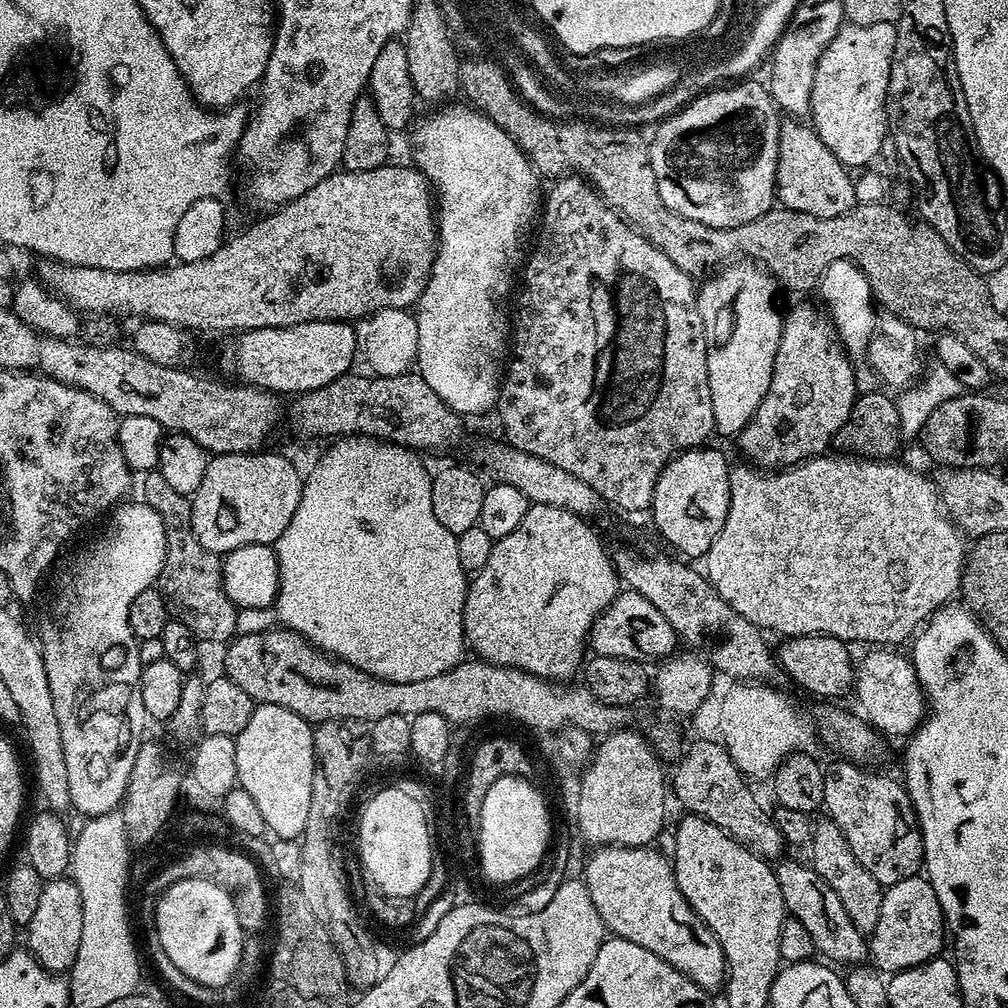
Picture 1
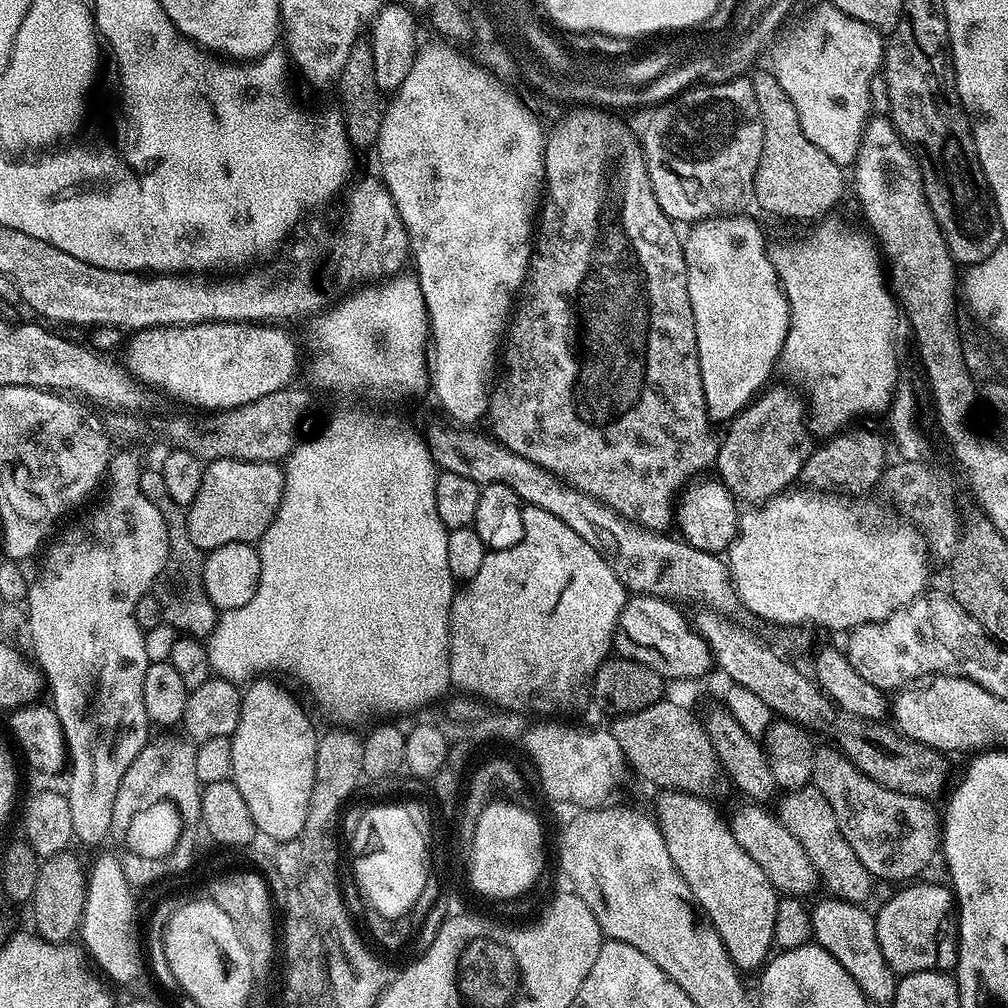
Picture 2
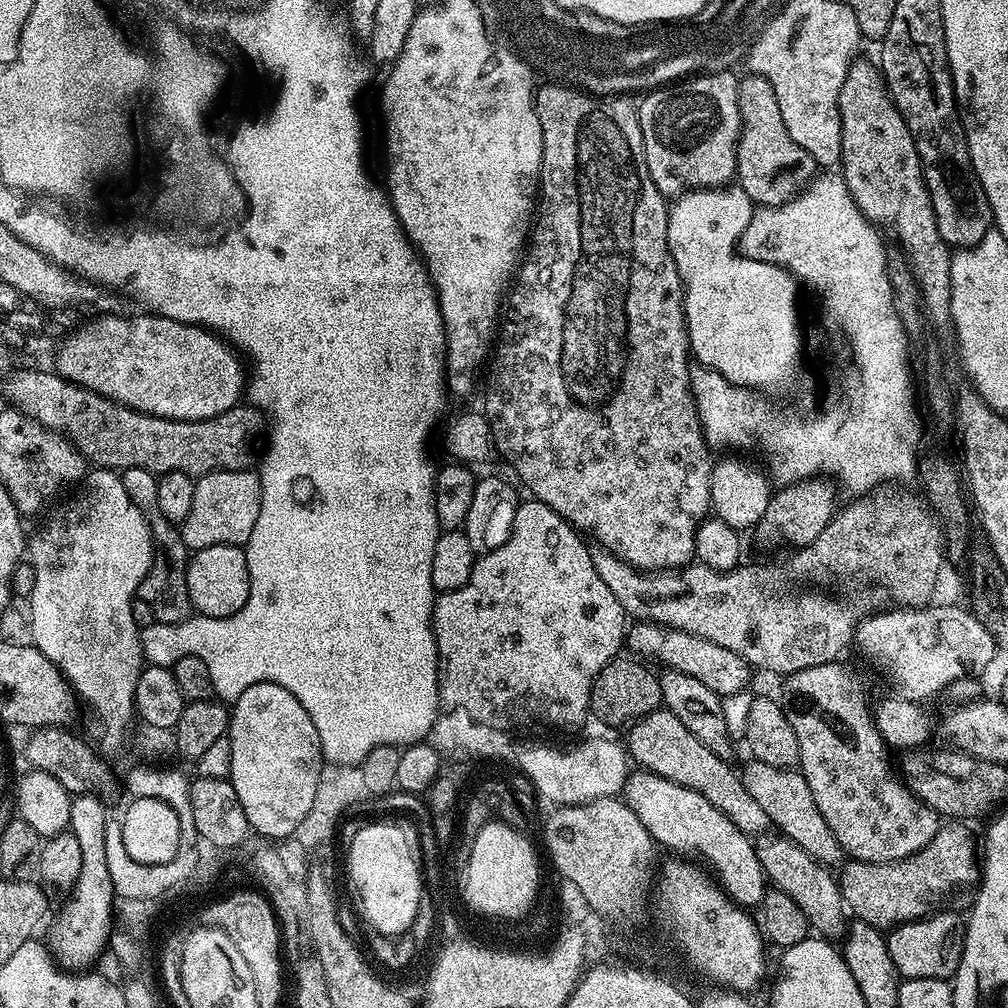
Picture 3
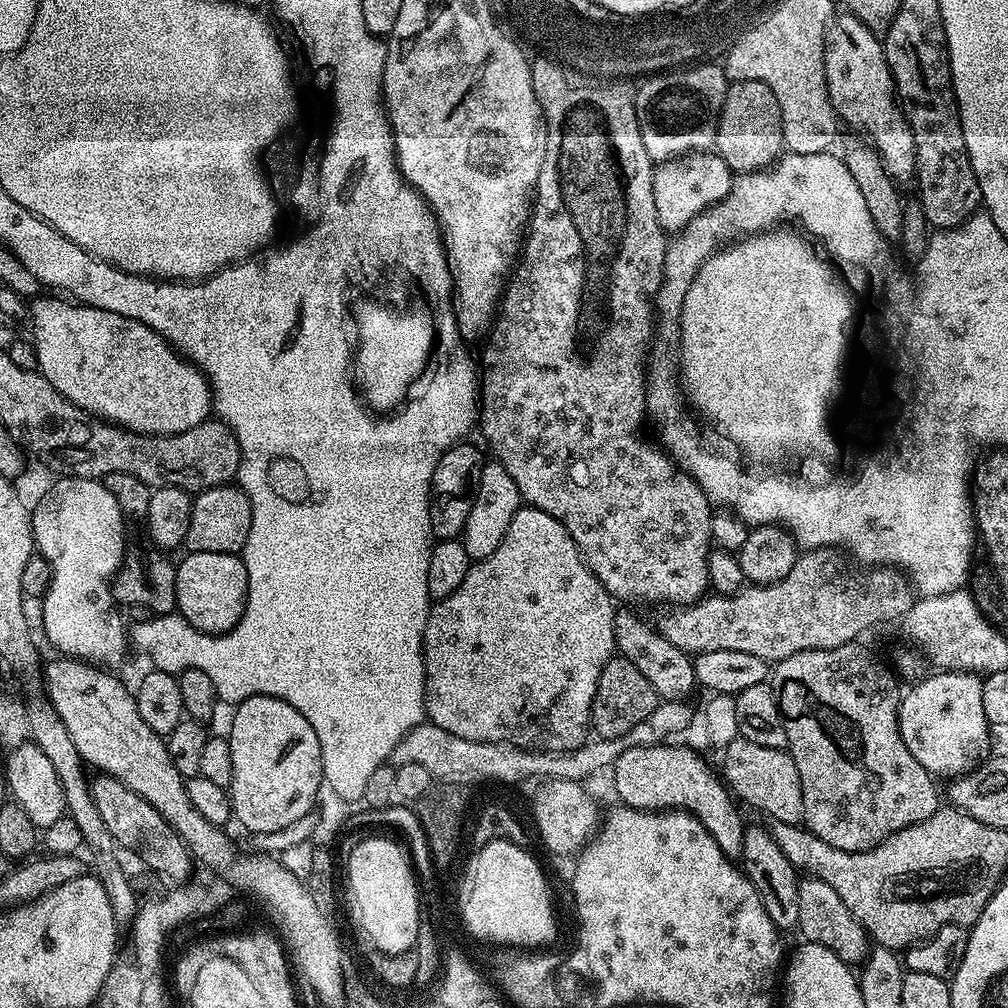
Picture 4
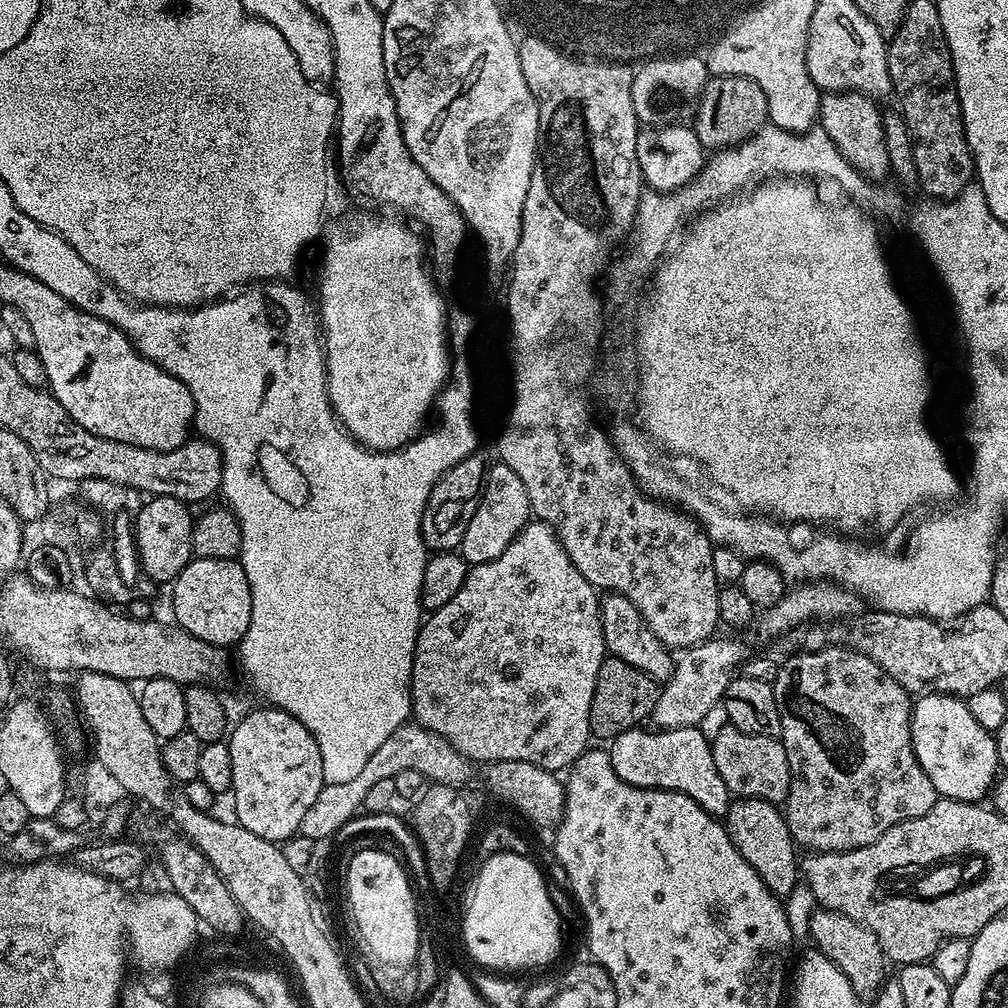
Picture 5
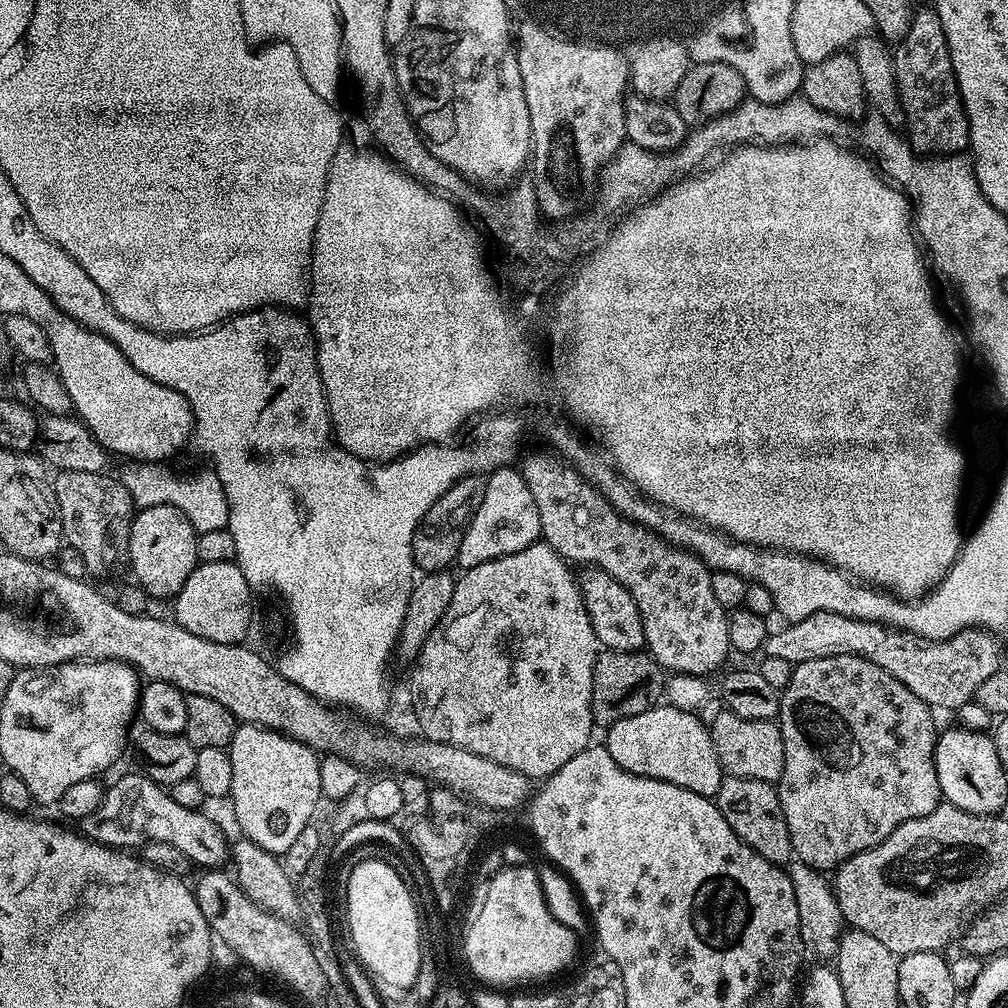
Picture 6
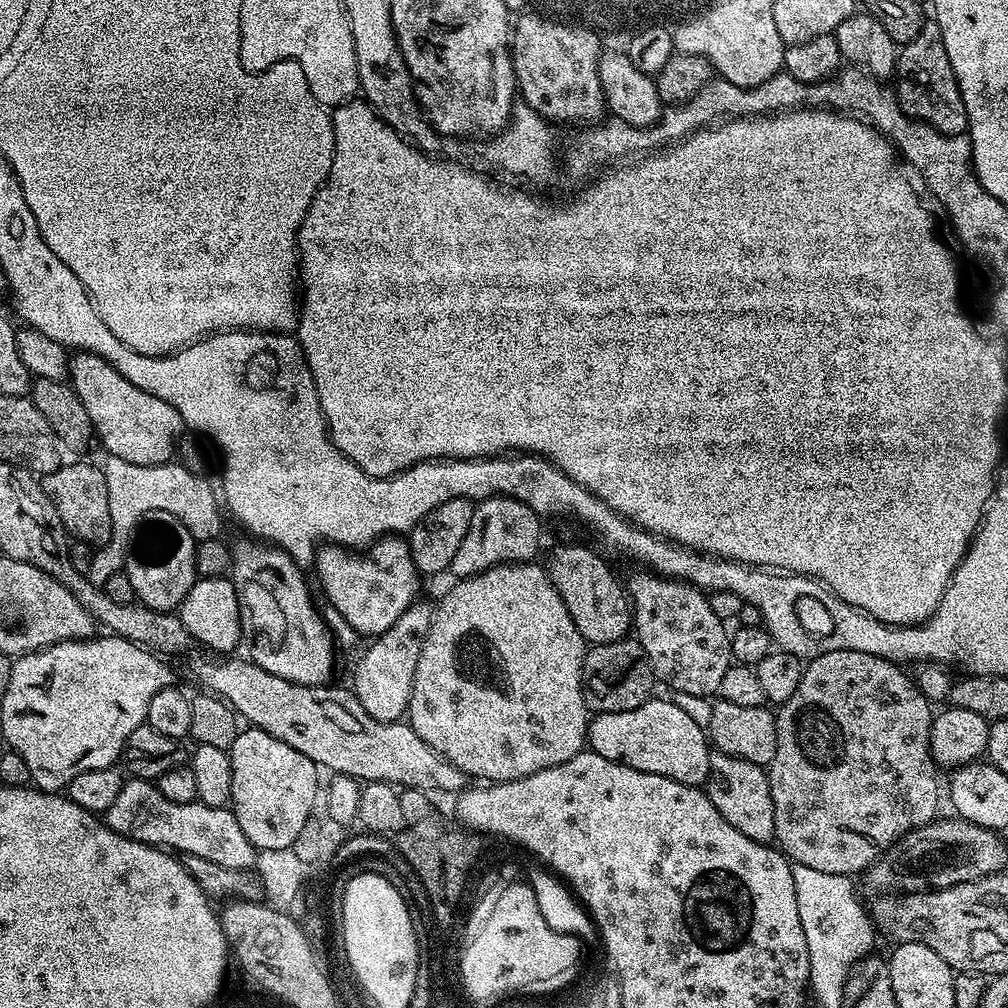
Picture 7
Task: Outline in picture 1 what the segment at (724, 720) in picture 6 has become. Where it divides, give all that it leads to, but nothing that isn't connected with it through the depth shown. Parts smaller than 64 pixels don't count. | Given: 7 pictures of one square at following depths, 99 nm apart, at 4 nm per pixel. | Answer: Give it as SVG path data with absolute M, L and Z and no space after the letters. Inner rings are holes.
M830 818L823 819L817 819L812 829L810 866L819 874L822 882L826 882L826 886L830 886L834 894L838 894L842 906L846 906L846 914L850 914L853 919L854 926L858 926L860 932L870 934L874 926L878 926L878 918L882 915L884 888L878 878L874 878L874 874L870 874L870 870L866 870L866 866L862 866L858 858L854 858L854 850L850 850L846 834L842 834L842 830L838 830L838 826Z

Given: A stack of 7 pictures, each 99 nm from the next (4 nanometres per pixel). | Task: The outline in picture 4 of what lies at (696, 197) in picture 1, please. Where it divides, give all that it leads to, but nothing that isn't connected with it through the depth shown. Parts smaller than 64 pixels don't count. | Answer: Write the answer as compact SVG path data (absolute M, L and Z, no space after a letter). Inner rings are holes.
M696 62L679 70L664 70L649 75L644 81L645 84L634 92L636 117L646 154L650 154L652 161L674 160L690 152L715 149L717 120L730 85L719 63Z

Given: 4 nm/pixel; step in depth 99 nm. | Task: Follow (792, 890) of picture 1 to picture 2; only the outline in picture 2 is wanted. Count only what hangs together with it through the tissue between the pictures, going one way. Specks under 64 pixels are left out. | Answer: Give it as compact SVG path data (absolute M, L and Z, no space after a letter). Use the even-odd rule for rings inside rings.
M827 898L811 905L812 940L828 951L836 961L858 982L862 994L873 1005L891 1005L898 977L896 971L889 966L886 958L882 958L882 946L878 946L876 918L867 907L851 904L845 900Z

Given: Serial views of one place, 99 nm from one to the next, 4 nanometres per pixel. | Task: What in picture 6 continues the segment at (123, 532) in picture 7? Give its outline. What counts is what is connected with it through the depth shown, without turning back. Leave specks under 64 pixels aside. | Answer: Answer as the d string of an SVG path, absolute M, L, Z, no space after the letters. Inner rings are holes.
M134 466L134 469L123 473L122 479L132 503L137 509L150 506L174 506L182 510L187 520L194 526L197 535L210 533L227 527L229 520L229 504L226 502L225 490L215 472L205 470L194 476L174 476L166 472L154 470L152 466Z

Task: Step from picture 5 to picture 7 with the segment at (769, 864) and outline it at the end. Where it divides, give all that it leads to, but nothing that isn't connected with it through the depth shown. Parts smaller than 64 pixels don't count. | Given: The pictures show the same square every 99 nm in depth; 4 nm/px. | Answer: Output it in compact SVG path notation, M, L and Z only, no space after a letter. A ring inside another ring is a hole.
M710 751L710 774L706 791L714 810L734 826L742 830L746 838L768 842L776 835L774 830L774 802L770 798L770 782L767 771L761 765L744 760L741 756L731 756L725 752Z

